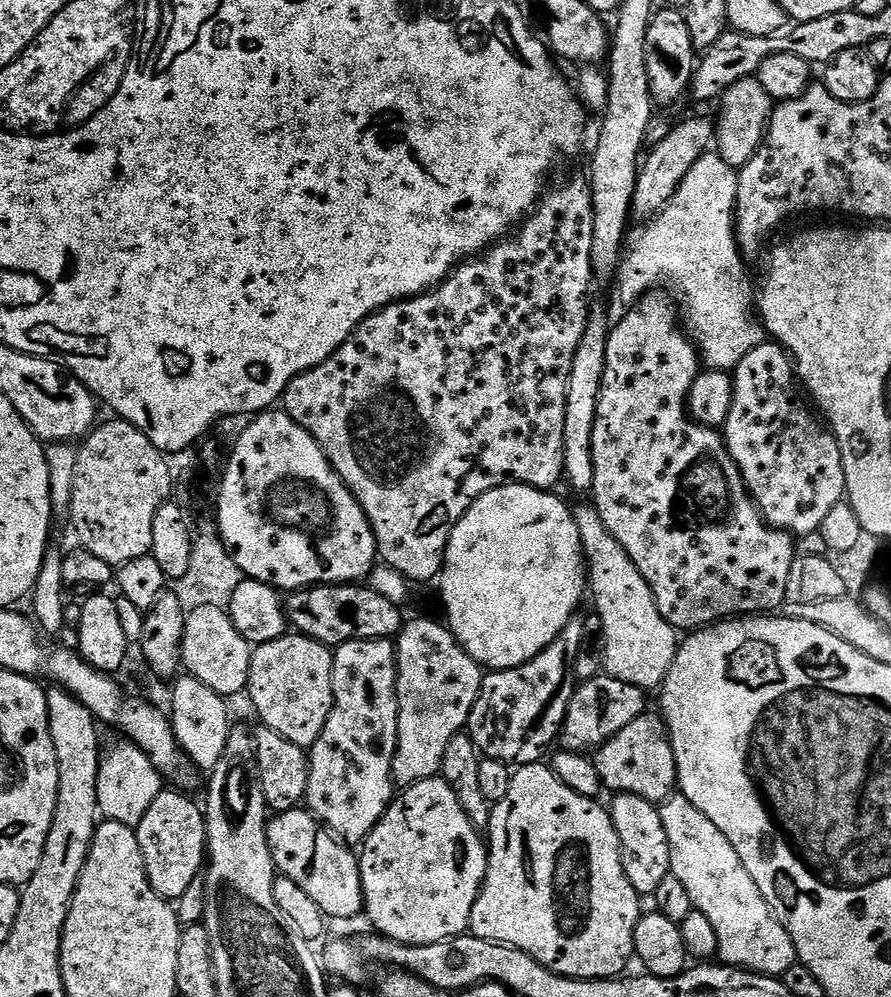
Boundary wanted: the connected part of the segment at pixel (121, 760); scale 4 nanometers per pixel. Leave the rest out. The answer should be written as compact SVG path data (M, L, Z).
M131 742L123 743L103 753L98 770L98 812L104 820L122 822L122 826L136 829L142 818L146 818L146 810L154 806L154 798L165 791L166 784L154 762L150 762L139 746Z

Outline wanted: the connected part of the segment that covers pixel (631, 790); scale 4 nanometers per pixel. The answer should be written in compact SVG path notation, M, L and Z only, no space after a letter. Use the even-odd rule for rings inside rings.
M645 714L634 718L630 726L618 730L614 738L610 738L595 749L594 759L601 785L607 791L609 788L609 793L634 794L638 798L646 798L650 803L660 806L677 791L674 750L668 737L668 725L659 715Z

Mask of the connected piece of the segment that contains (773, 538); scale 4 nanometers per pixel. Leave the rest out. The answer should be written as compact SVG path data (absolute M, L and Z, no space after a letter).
M664 290L645 292L629 307L632 309L620 321L612 324L612 333L608 335L606 346L606 370L602 378L598 410L594 418L594 438L592 439L594 482L590 499L593 500L591 503L596 513L602 518L606 530L610 530L610 534L620 543L622 550L626 550L634 566L638 566L642 578L646 578L646 582L652 587L662 618L666 618L668 625L677 630L683 630L683 628L699 630L707 628L709 624L719 624L721 620L775 613L788 600L790 570L792 565L797 563L798 556L796 556L795 546L792 545L793 537L787 532L773 528L760 513L759 506L748 493L748 487L742 478L739 466L734 462L734 458L730 458L723 435L717 429L697 424L689 417L688 391L702 371L702 361L687 331L678 323L678 308L674 300L672 305L671 298L673 300L673 297Z

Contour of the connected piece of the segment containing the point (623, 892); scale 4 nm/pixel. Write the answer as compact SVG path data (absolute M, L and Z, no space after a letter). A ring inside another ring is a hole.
M547 763L525 764L513 771L510 790L506 790L506 798L502 798L502 802L494 805L488 817L486 829L488 873L484 884L480 887L478 898L474 902L474 910L470 914L468 926L471 935L490 942L508 944L512 948L522 950L526 954L530 954L530 958L534 958L539 964L546 966L559 976L569 976L575 980L606 980L619 977L623 973L620 971L627 966L628 959L631 961L634 956L632 943L634 942L634 930L642 915L642 909L640 909L642 897L634 890L634 886L630 886L630 878L626 878L626 870L622 866L618 834L614 830L611 811L605 805L603 808L602 805L596 803L600 802L593 797L574 794L574 790L570 790L570 786L566 786L552 773L551 767Z

